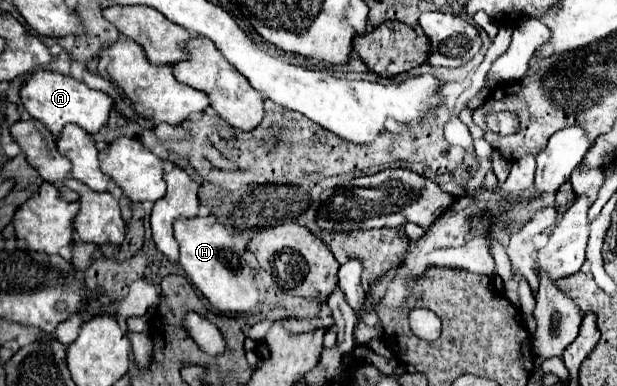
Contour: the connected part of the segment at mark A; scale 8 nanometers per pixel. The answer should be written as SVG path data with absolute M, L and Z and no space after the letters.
M48 70L34 72L26 80L24 88L20 90L20 98L22 98L22 104L28 110L28 114L32 118L40 120L54 136L60 136L62 128L70 122L78 124L88 134L96 134L108 122L108 116L114 106L114 100L108 94L92 90L84 82L78 82L70 76L62 76L62 74L48 72Z

